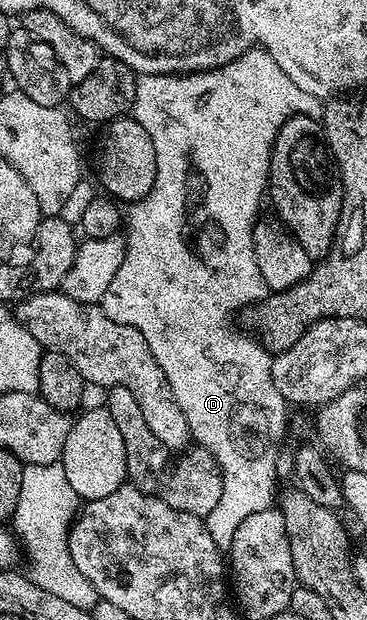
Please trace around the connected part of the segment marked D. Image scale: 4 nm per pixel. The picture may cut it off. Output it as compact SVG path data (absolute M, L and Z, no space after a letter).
M254 48L245 51L237 59L225 63L216 69L207 69L204 73L145 73L137 80L137 95L135 96L135 107L133 117L137 123L141 123L145 130L152 136L153 148L156 151L156 181L153 183L152 190L149 191L142 201L136 201L126 210L125 213L125 236L127 238L127 250L125 259L121 267L117 267L117 275L113 275L113 283L109 283L109 291L105 291L101 307L109 319L117 319L117 323L125 323L129 327L137 327L141 335L145 335L145 343L149 343L149 351L153 351L153 359L165 371L165 379L169 379L169 387L177 399L177 407L185 411L185 419L189 423L189 431L192 438L203 448L213 455L213 459L219 465L219 471L223 475L223 490L221 499L217 499L217 507L209 511L205 519L205 524L209 535L213 535L213 543L217 543L220 551L227 551L233 543L233 535L237 532L237 527L249 515L254 515L259 511L265 511L272 508L276 500L275 485L277 478L275 476L274 461L281 454L279 444L283 441L283 436L289 433L289 402L281 395L281 391L275 389L273 383L273 371L271 362L272 353L263 345L263 342L254 336L246 337L243 333L219 333L231 321L231 316L240 309L246 310L248 307L260 302L268 296L269 290L265 279L259 270L259 260L255 254L255 244L253 243L253 231L255 222L260 216L259 200L264 200L265 194L269 189L269 178L271 175L271 146L275 144L275 136L279 133L279 128L287 122L290 117L305 116L315 117L320 112L320 98L309 95L309 91L301 91L281 67L264 49Z

